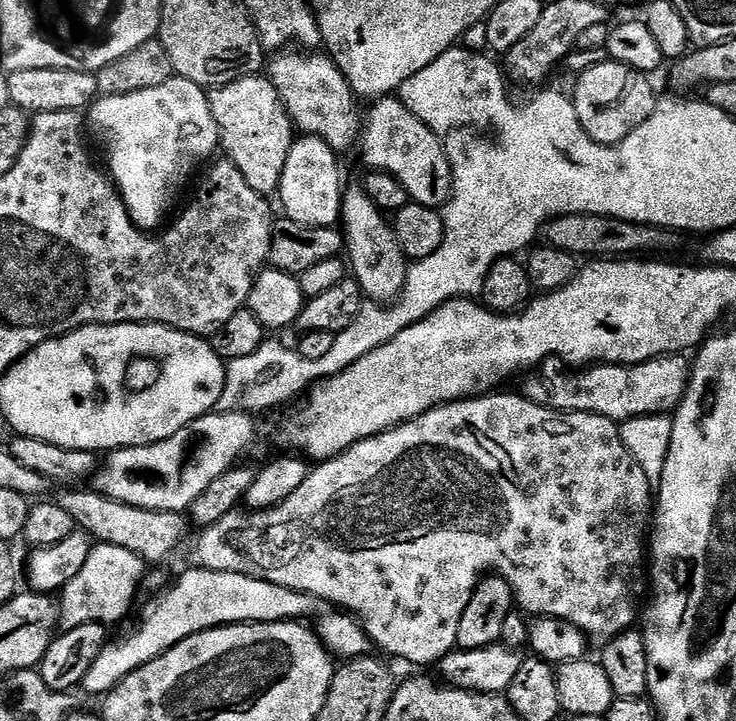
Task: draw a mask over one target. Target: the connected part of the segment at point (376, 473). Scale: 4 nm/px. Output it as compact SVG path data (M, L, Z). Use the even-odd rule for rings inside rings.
M485 394L475 398L466 400L453 400L450 404L442 404L439 408L432 408L426 414L422 414L413 420L407 420L406 423L400 424L396 428L386 430L382 434L372 436L368 440L358 442L354 447L348 448L340 456L335 456L333 460L325 460L317 463L315 467L309 471L306 482L302 482L302 486L298 486L298 490L294 490L294 494L290 494L290 498L286 498L286 502L282 502L277 508L265 508L263 510L237 510L226 514L218 522L211 524L209 528L203 529L196 540L196 545L192 548L193 565L201 568L209 568L215 572L242 572L246 566L253 573L259 574L262 579L268 582L274 582L280 586L286 586L290 590L298 590L305 592L311 596L315 596L317 601L328 603L328 606L335 606L337 609L343 610L356 617L364 626L364 631L368 633L369 639L384 652L389 652L392 656L397 656L400 660L409 660L412 664L432 664L443 661L449 652L457 647L456 639L458 638L458 624L462 622L462 614L466 614L466 606L470 602L472 592L477 584L480 583L482 577L488 573L495 573L497 576L503 576L504 581L512 587L512 594L517 605L520 604L525 613L533 617L553 616L559 620L570 622L574 626L578 626L584 635L589 638L595 636L604 636L603 638L611 638L618 635L619 632L627 632L633 627L632 624L637 623L638 612L636 616L636 591L640 588L640 579L646 576L646 545L650 540L650 525L654 519L654 490L650 486L650 482L646 478L646 470L642 470L642 466L638 466L638 462L630 454L630 450L626 450L626 446L620 437L620 424L615 420L599 416L598 414L590 414L589 412L560 412L557 408L547 404L536 404L533 400L528 399L523 394L517 396L496 396L500 394Z

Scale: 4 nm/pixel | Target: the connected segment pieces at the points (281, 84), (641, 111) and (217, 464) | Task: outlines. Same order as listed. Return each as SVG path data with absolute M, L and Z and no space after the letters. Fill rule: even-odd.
M316 50L281 51L273 55L276 56L273 60L271 57L266 76L278 90L293 125L303 135L318 136L337 154L344 154L360 132L361 105L352 91L350 82L331 55L319 56L320 54Z
M613 60L598 63L582 72L577 80L572 93L575 113L591 140L599 144L612 145L624 140L656 110L658 95L649 81L651 79L624 64Z
M213 410L202 418L182 426L178 434L170 434L162 442L154 442L146 446L133 448L117 448L103 457L90 480L91 491L102 494L111 500L117 500L130 506L138 506L142 510L162 510L163 512L187 513L192 504L214 482L214 478L222 478L237 463L236 460L252 444L256 436L256 424L246 412L222 412Z

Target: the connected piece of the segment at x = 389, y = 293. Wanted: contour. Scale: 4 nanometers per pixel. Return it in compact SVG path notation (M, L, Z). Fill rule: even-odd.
M350 187L343 193L339 223L342 225L344 247L350 261L350 272L360 281L365 297L372 302L392 302L408 282L410 261L398 246L395 227L388 224L385 213L363 187ZM349 256L349 257L348 257ZM352 259L352 264L351 260Z

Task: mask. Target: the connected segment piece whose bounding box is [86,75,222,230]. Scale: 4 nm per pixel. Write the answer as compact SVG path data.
M173 75L162 86L150 86L150 90L100 96L87 109L87 123L100 135L108 155L107 171L138 227L159 229L173 215L180 179L221 151L220 127L214 122L208 98L209 93L201 85Z

